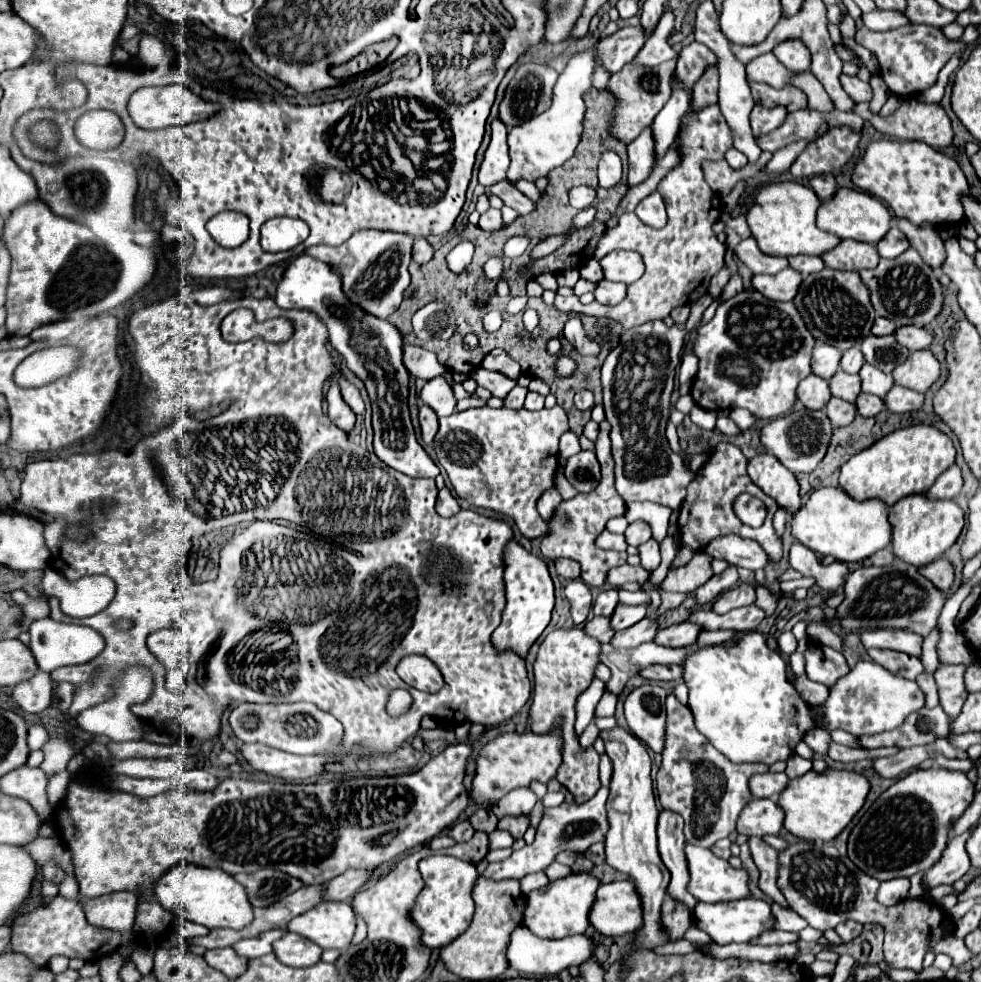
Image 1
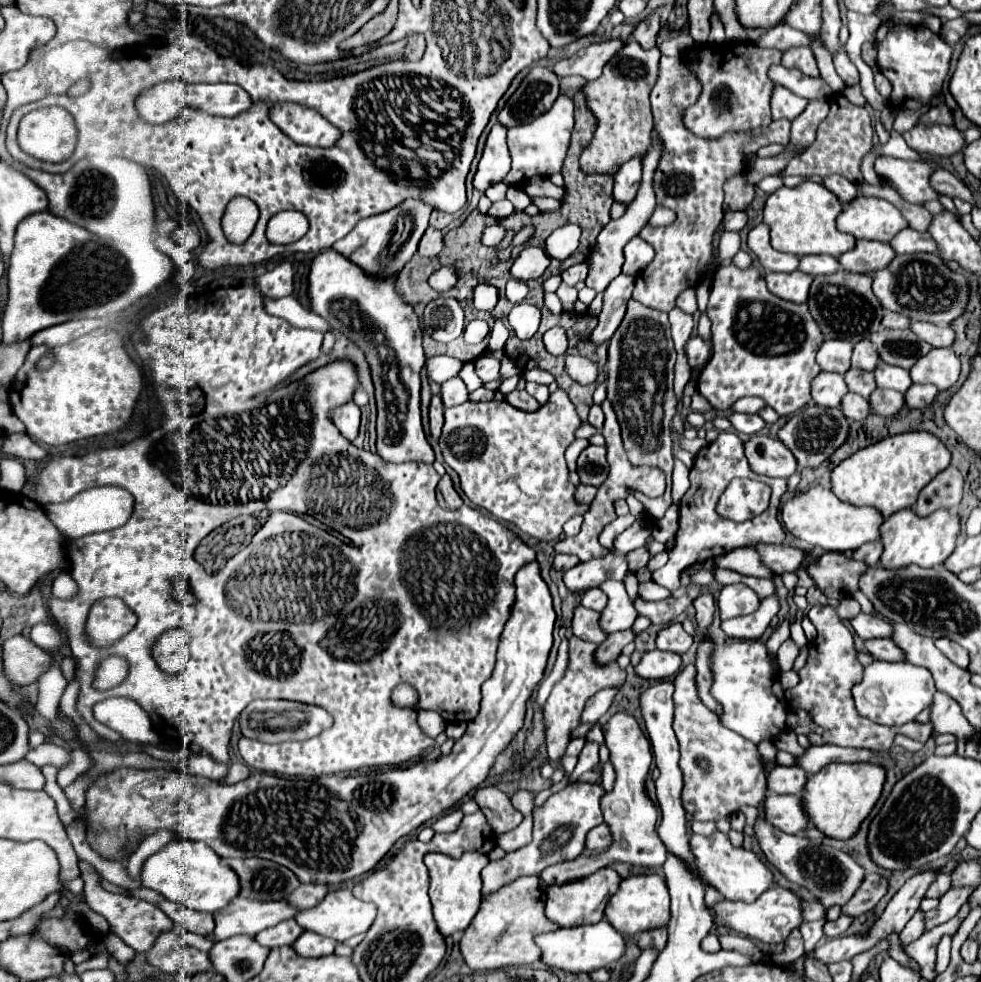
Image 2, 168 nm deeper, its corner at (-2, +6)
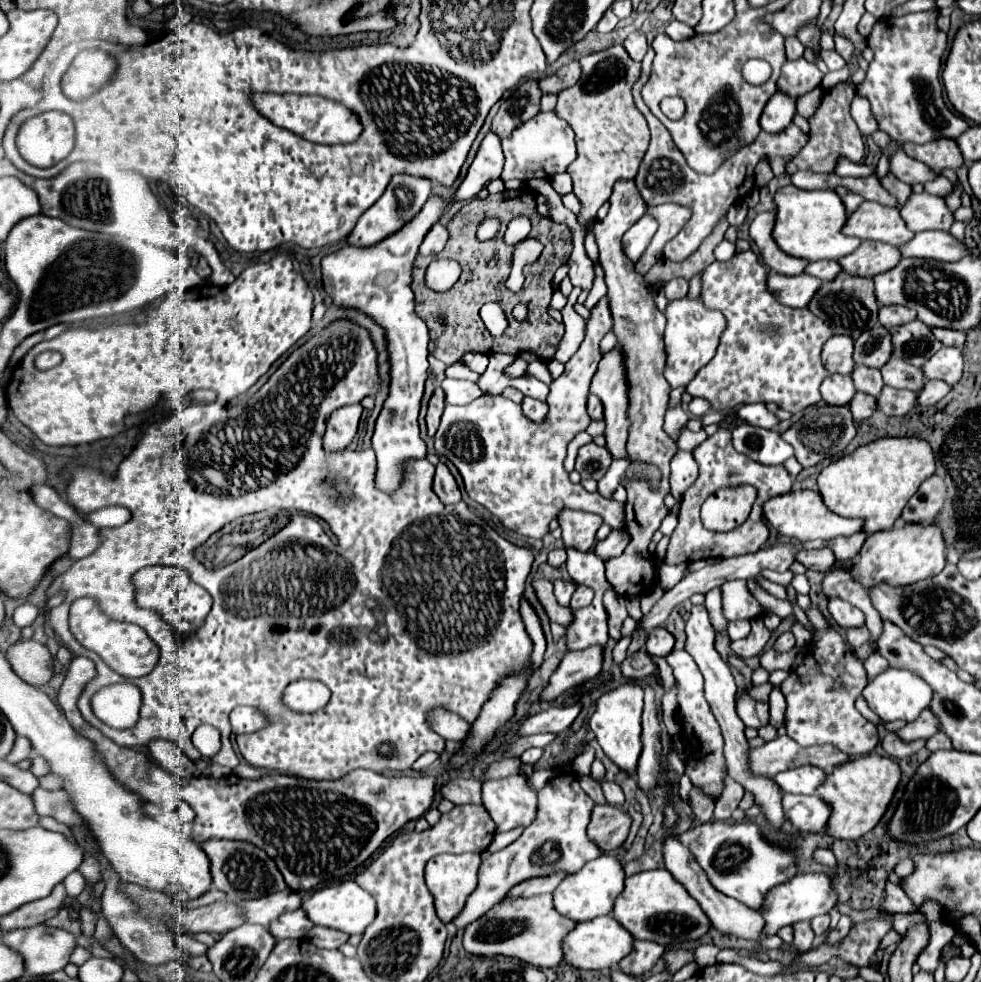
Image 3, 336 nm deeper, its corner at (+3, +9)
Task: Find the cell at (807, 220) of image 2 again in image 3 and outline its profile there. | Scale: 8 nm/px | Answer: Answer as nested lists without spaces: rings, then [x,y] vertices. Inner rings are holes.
[[[795,186],[779,188],[775,194],[777,202],[777,222],[773,230],[775,242],[783,252],[809,262],[815,260],[839,260],[857,250],[861,240],[849,238],[841,232],[847,212],[841,198],[833,190],[799,190]]]

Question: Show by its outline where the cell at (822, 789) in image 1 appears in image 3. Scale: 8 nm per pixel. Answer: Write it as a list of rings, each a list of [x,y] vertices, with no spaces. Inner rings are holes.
[[[875,752],[867,756],[859,756],[837,766],[825,784],[817,790],[817,794],[831,804],[831,818],[827,822],[827,834],[843,840],[857,840],[869,830],[873,830],[883,818],[897,786],[901,782],[901,768],[897,760],[889,756],[879,756]]]

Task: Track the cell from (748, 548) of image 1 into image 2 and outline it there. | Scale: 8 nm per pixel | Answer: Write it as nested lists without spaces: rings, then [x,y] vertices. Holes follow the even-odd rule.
[[[758,543],[758,547],[754,547],[754,549],[760,555],[760,561],[778,575],[784,573],[784,571],[794,571],[804,563],[802,551],[794,549],[794,547]]]

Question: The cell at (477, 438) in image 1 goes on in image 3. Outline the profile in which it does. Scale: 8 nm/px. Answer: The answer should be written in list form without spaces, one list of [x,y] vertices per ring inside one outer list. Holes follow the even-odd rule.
[[[603,296],[599,300],[597,308],[591,310],[591,320],[587,322],[587,334],[585,334],[583,344],[571,356],[571,360],[565,364],[565,372],[551,384],[551,392],[547,396],[549,414],[543,422],[539,422],[539,424],[531,422],[527,416],[524,416],[521,405],[511,402],[509,398],[503,398],[503,396],[481,396],[473,404],[447,406],[443,412],[441,426],[435,434],[435,450],[439,454],[447,456],[457,466],[457,470],[463,476],[469,498],[479,502],[481,506],[485,506],[495,518],[499,518],[499,522],[505,528],[509,528],[521,536],[543,538],[549,532],[549,522],[553,518],[557,518],[557,514],[565,508],[599,514],[603,518],[603,522],[609,524],[613,530],[621,528],[625,522],[625,504],[623,502],[603,498],[599,492],[589,494],[583,486],[575,486],[569,480],[567,470],[563,468],[567,444],[575,438],[575,434],[587,430],[587,426],[591,424],[591,418],[587,414],[587,394],[589,394],[591,378],[601,360],[599,342],[611,330],[611,326],[613,326],[611,322],[613,320],[609,316],[609,300],[607,300],[607,296]]]

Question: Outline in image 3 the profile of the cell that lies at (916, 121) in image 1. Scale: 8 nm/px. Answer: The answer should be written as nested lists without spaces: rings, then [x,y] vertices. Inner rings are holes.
[[[949,138],[933,140],[929,144],[903,144],[903,150],[911,158],[927,164],[935,174],[941,174],[945,168],[959,170],[965,164],[955,140]]]

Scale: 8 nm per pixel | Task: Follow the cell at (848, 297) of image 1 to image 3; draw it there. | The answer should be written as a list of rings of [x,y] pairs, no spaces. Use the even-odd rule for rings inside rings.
[[[841,272],[837,280],[825,282],[821,286],[821,292],[817,292],[817,296],[813,296],[813,300],[809,302],[809,310],[825,324],[829,324],[829,328],[833,328],[833,334],[857,338],[861,336],[861,332],[867,332],[877,324],[877,300],[873,292],[873,280]]]

